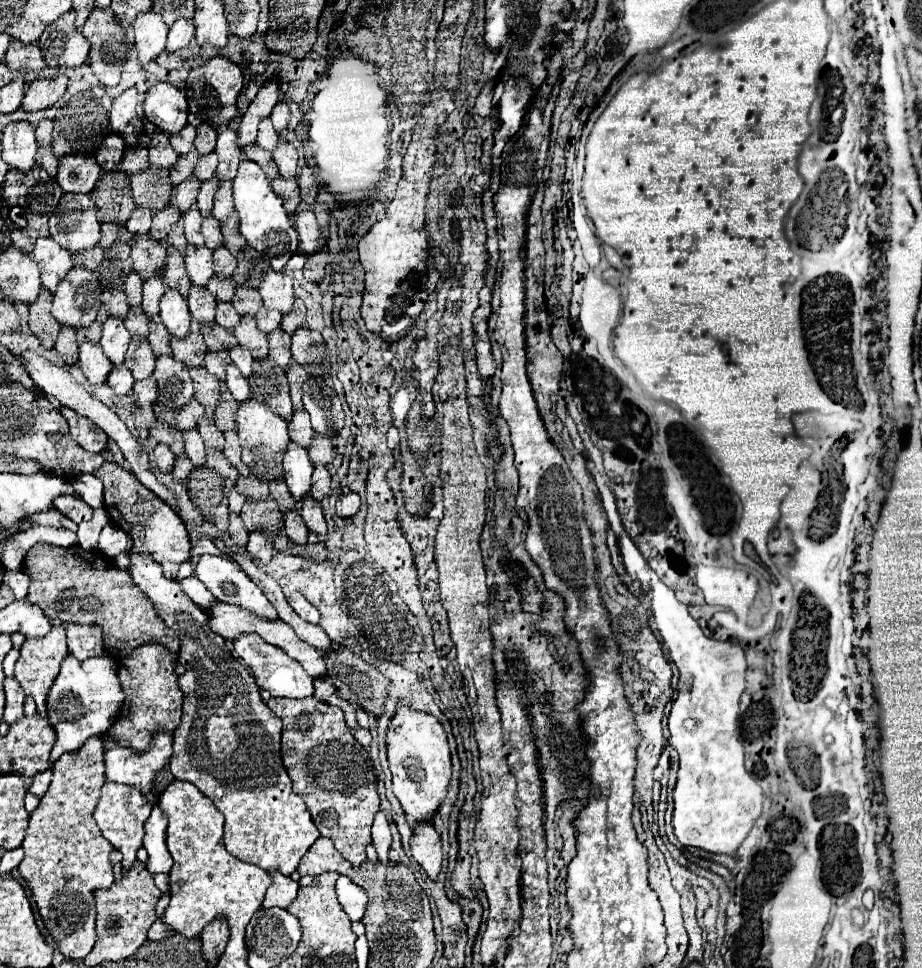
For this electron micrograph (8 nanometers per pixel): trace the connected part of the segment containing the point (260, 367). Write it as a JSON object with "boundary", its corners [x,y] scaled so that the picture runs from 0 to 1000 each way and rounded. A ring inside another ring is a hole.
{"boundary":[[[292,372],[274,374],[270,399],[272,399],[274,411],[290,417],[294,426],[305,430],[309,436],[318,432],[311,388],[309,384],[305,384],[305,380],[300,380],[300,376],[292,376]]]}

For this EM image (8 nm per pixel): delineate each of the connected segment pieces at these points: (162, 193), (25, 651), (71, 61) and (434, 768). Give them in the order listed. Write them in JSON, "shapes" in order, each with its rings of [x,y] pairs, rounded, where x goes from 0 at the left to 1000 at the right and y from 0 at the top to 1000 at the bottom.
{"shapes":[[[[162,171],[159,178],[142,184],[142,198],[149,215],[162,215],[164,219],[177,217],[185,207],[188,192],[183,190],[183,178]]],[[[60,647],[57,653],[53,653],[53,657],[49,659],[36,659],[36,661],[27,661],[23,667],[23,678],[16,686],[16,702],[21,705],[21,709],[25,711],[27,719],[36,719],[38,727],[40,727],[40,736],[44,740],[49,740],[49,744],[53,744],[53,736],[51,736],[51,717],[62,700],[64,688],[66,684],[75,678],[73,665],[70,665],[70,651],[66,647]]],[[[79,10],[73,12],[70,19],[60,21],[55,29],[47,33],[42,48],[64,52],[64,70],[84,70],[84,64],[92,64],[97,54],[97,43],[81,29]]],[[[431,727],[431,736],[420,754],[420,783],[426,800],[426,820],[435,829],[437,839],[446,849],[465,849],[476,839],[487,818],[489,779],[480,750],[467,738],[444,733]]]]}

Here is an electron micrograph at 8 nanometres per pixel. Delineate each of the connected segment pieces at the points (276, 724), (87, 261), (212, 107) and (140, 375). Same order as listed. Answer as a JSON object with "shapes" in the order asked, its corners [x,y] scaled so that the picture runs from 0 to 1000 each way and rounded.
{"shapes":[[[[142,570],[142,595],[151,610],[166,622],[170,636],[194,657],[196,667],[192,684],[203,690],[192,702],[198,715],[198,742],[188,758],[188,781],[183,789],[185,800],[190,806],[203,806],[211,810],[240,837],[244,843],[242,870],[255,886],[272,890],[285,899],[300,899],[307,905],[316,905],[322,899],[329,882],[348,862],[339,851],[326,822],[318,820],[316,806],[307,793],[303,781],[305,744],[283,723],[272,694],[251,678],[244,661],[225,647],[222,632],[205,620],[190,599],[179,599],[175,585],[168,579]]],[[[105,254],[105,256],[99,256],[97,260],[88,262],[88,264],[79,264],[79,275],[84,277],[92,277],[92,279],[105,279],[107,273],[112,271],[112,258]]],[[[233,58],[211,70],[207,70],[203,81],[203,103],[205,103],[205,116],[209,116],[214,122],[218,122],[222,128],[233,132],[235,136],[246,134],[246,128],[259,118],[257,103],[264,93],[264,79],[255,64],[242,58]]],[[[144,351],[136,366],[136,380],[142,382],[146,393],[157,393],[157,390],[164,390],[166,378],[168,378],[168,368],[162,353]]]]}

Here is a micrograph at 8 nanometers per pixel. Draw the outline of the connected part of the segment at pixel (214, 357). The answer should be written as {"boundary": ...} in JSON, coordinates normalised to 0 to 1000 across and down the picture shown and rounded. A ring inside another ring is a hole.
{"boundary":[[[225,364],[222,366],[222,380],[225,380],[225,384],[231,384],[238,390],[240,399],[244,397],[244,382],[248,376],[251,376],[251,372],[248,372],[246,364]]]}

